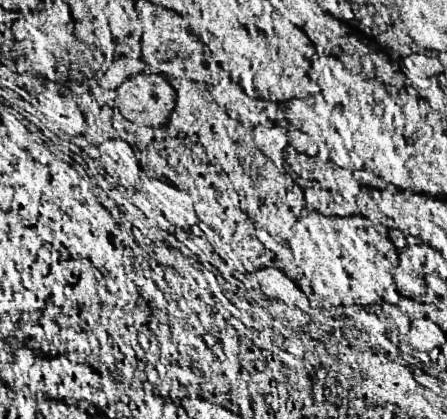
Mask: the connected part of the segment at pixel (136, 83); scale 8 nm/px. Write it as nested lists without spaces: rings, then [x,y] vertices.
[[[144,68],[140,72],[134,72],[130,76],[126,76],[114,94],[114,104],[116,110],[130,122],[134,122],[136,126],[142,128],[156,128],[156,126],[164,126],[168,122],[170,112],[176,108],[176,90],[172,86],[172,80],[152,68]]]

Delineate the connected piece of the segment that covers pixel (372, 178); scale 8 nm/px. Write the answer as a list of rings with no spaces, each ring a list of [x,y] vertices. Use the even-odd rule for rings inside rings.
[[[354,170],[352,176],[354,176],[358,182],[362,182],[362,184],[366,184],[366,186],[372,186],[372,188],[384,188],[384,186],[386,186],[386,182],[384,182],[382,178],[378,178],[378,176],[376,176],[374,172],[370,172],[370,170]]]

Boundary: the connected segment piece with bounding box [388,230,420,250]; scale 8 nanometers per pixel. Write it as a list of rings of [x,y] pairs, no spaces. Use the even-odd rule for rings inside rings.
[[[388,230],[388,234],[390,234],[396,250],[404,250],[406,246],[412,246],[412,244],[418,244],[418,242],[420,242],[420,240],[416,240],[414,236],[404,236],[404,234],[400,234],[398,230]]]

